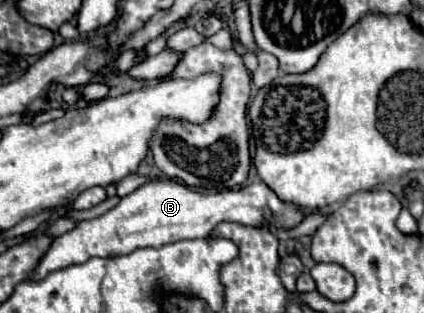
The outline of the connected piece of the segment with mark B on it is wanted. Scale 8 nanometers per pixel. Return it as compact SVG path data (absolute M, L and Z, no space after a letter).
M151 181L147 185L141 185L131 195L123 197L117 207L107 211L105 215L93 219L93 221L81 221L77 227L61 237L57 237L51 245L51 249L43 255L41 263L33 271L29 281L39 281L51 271L65 269L69 265L85 263L91 257L113 257L113 255L125 255L133 249L141 247L157 247L181 239L193 239L193 237L207 237L217 223L221 221L235 221L241 225L261 227L265 219L275 217L271 221L275 227L291 229L297 227L303 221L303 213L291 205L279 201L279 197L263 183L255 181L247 187L241 187L237 191L225 189L217 193L197 193L185 187L177 181Z

